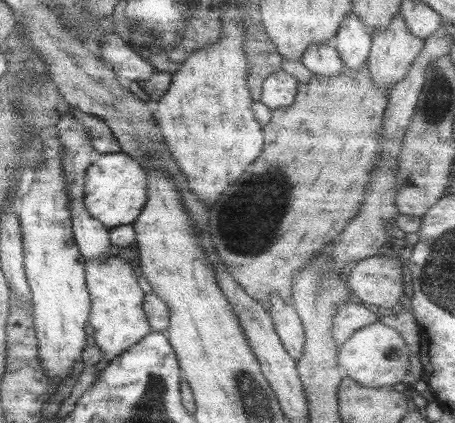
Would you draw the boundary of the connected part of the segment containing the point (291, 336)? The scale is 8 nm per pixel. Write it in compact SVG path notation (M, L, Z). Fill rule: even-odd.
M272 296L270 316L272 316L272 324L276 328L276 334L284 350L288 352L288 356L292 356L298 362L298 358L302 356L302 348L304 348L304 328L294 306L290 302L284 304L282 300L274 300Z

